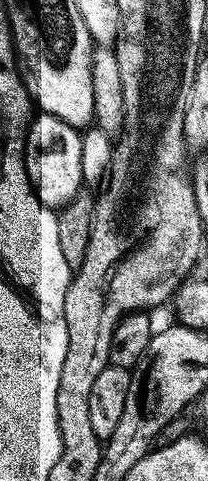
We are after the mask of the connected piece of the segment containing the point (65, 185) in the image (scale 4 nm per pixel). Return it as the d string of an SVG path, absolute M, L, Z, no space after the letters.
M40 114L28 127L28 142L24 155L28 165L28 175L36 190L36 196L47 208L60 210L81 195L84 175L82 174L81 133L72 128L62 118Z

